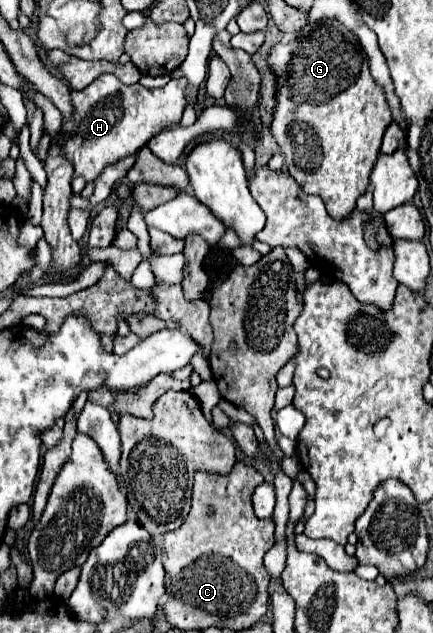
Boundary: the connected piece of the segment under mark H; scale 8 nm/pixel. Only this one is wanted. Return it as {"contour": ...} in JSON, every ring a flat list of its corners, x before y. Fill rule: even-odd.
{"contour":[[102,74,84,90,72,90,74,120,64,120,58,144,72,160,74,176,84,176,90,182,100,176,104,166,136,154,166,126,178,124,186,110,186,86,186,78,178,78,164,88,148,90,142,84,124,86,116,76]]}

